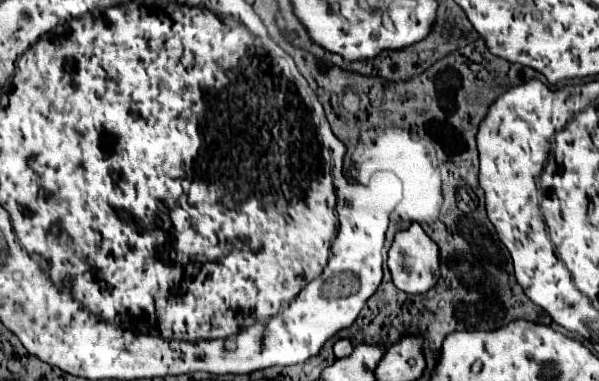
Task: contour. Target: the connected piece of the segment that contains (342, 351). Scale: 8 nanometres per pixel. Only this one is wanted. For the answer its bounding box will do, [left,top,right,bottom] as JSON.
[333,338,355,358]

